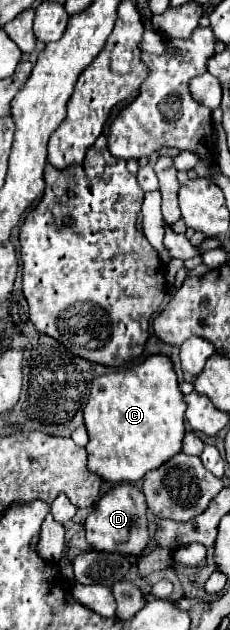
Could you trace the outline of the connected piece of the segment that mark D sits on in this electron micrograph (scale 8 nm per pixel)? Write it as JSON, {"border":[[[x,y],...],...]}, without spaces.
{"border":[[[131,483],[117,485],[99,499],[93,513],[85,519],[85,537],[89,545],[97,551],[111,551],[111,553],[117,551],[117,553],[137,555],[151,539],[147,531],[145,513],[147,513],[147,505],[143,491]]]}

